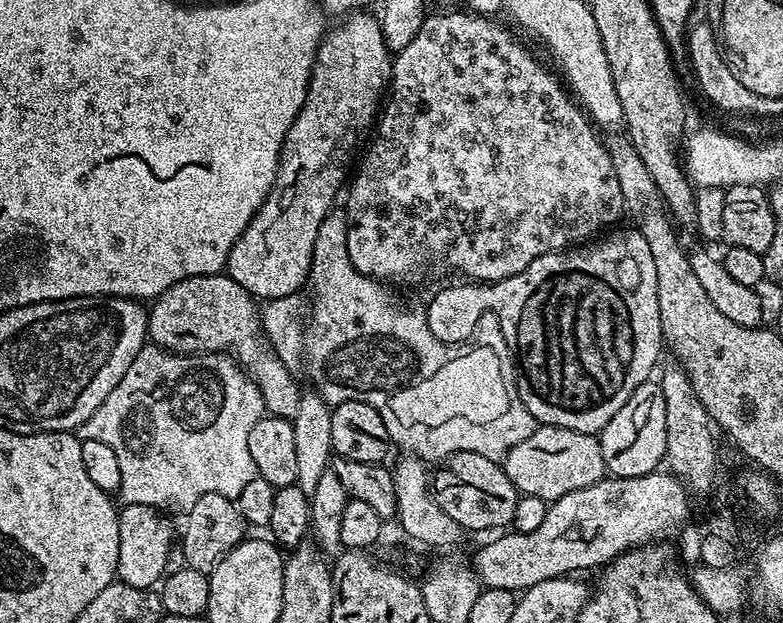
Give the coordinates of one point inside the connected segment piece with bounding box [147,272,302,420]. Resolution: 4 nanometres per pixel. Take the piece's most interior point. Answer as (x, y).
(211, 314)

